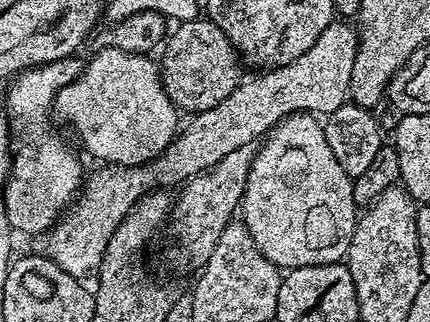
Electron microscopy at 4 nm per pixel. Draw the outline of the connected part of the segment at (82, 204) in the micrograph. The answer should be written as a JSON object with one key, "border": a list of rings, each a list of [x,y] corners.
{"border":[[[335,19],[332,24],[328,27],[324,27],[324,31],[316,43],[312,43],[312,47],[308,47],[308,51],[304,51],[304,55],[300,55],[300,59],[292,59],[292,63],[287,65],[280,65],[277,67],[267,68],[259,77],[254,77],[251,81],[248,79],[242,79],[237,87],[232,91],[226,99],[222,99],[218,106],[212,107],[211,110],[204,111],[203,113],[193,114],[189,118],[190,126],[183,128],[181,132],[175,136],[173,143],[164,150],[158,157],[154,158],[153,161],[145,165],[123,165],[121,167],[98,167],[94,174],[87,176],[82,182],[81,189],[78,190],[77,197],[74,198],[70,203],[69,209],[59,217],[58,222],[51,227],[45,234],[44,240],[46,240],[46,249],[44,249],[45,256],[49,257],[50,260],[55,261],[59,267],[64,271],[68,271],[68,275],[77,277],[79,279],[86,279],[86,276],[93,274],[97,270],[98,264],[102,262],[102,256],[104,255],[106,248],[108,247],[108,241],[112,239],[112,235],[116,231],[116,227],[120,227],[120,223],[130,214],[130,210],[134,208],[134,204],[137,203],[142,197],[146,196],[147,192],[153,190],[155,187],[170,187],[166,185],[174,185],[173,187],[181,186],[183,183],[190,180],[197,173],[202,173],[206,169],[211,169],[216,163],[220,163],[220,159],[224,159],[224,155],[230,154],[232,151],[236,151],[236,147],[244,147],[245,145],[253,145],[259,139],[265,138],[269,134],[270,130],[278,124],[279,121],[283,121],[286,117],[291,117],[294,113],[313,113],[315,115],[329,115],[341,107],[347,104],[348,94],[350,92],[350,79],[352,77],[352,63],[356,57],[356,51],[358,50],[358,35],[353,24],[347,23],[342,19]]]}

